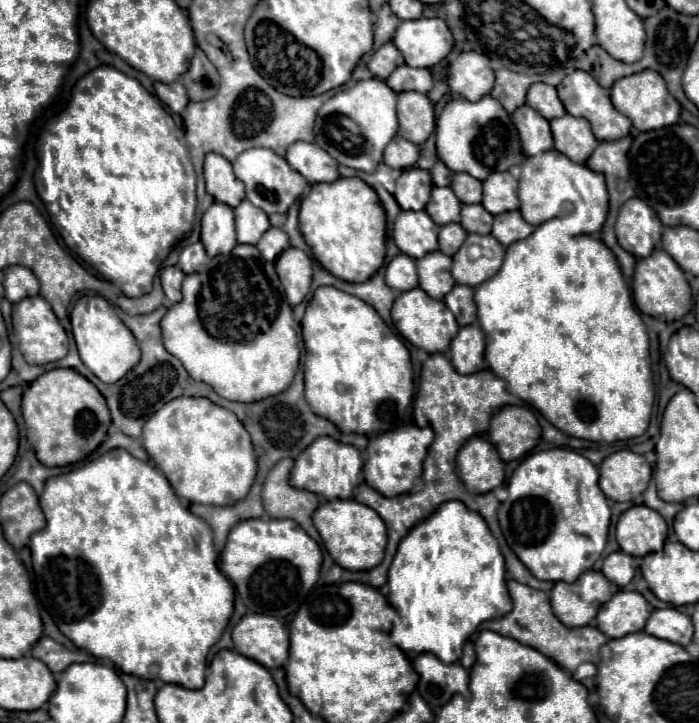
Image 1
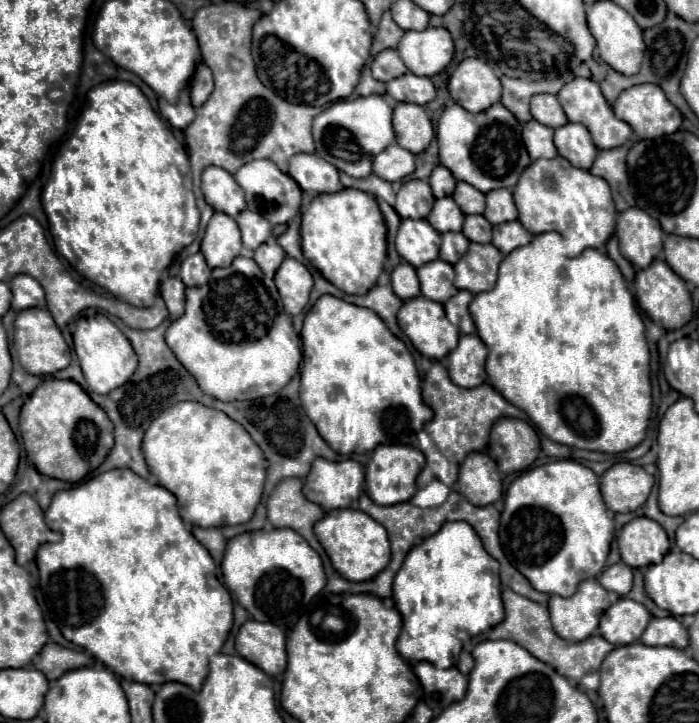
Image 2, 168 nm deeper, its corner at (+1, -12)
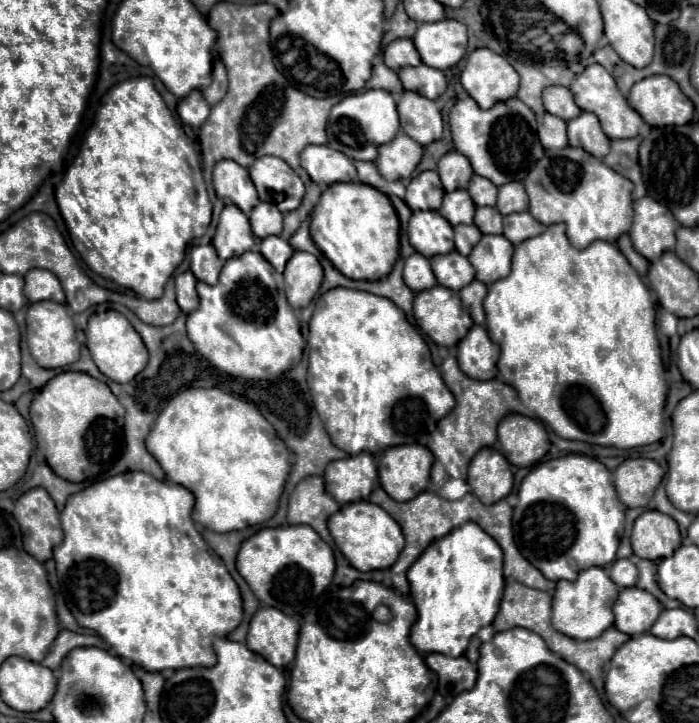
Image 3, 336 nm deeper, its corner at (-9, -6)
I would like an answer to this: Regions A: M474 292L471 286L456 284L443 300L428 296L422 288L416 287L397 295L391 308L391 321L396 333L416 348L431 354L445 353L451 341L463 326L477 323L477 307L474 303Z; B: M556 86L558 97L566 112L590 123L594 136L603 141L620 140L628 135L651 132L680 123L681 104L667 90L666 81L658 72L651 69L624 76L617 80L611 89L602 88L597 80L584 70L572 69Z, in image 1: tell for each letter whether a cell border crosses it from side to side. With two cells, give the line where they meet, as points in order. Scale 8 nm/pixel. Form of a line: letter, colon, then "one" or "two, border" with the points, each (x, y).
A: two, border (443, 300), (443, 303), (453, 314), (456, 323), (460, 327)
B: two, border (609, 89), (608, 95), (611, 103), (629, 119), (633, 129)

